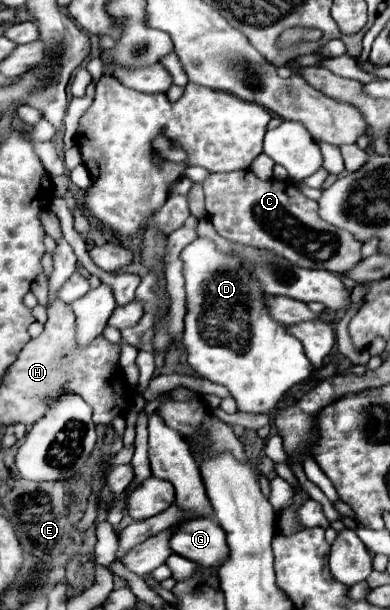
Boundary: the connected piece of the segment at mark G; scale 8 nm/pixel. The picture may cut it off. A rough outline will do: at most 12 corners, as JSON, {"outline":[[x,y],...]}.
{"outline":[[212,518],[176,526],[170,548],[202,566],[228,556],[226,534]]}

